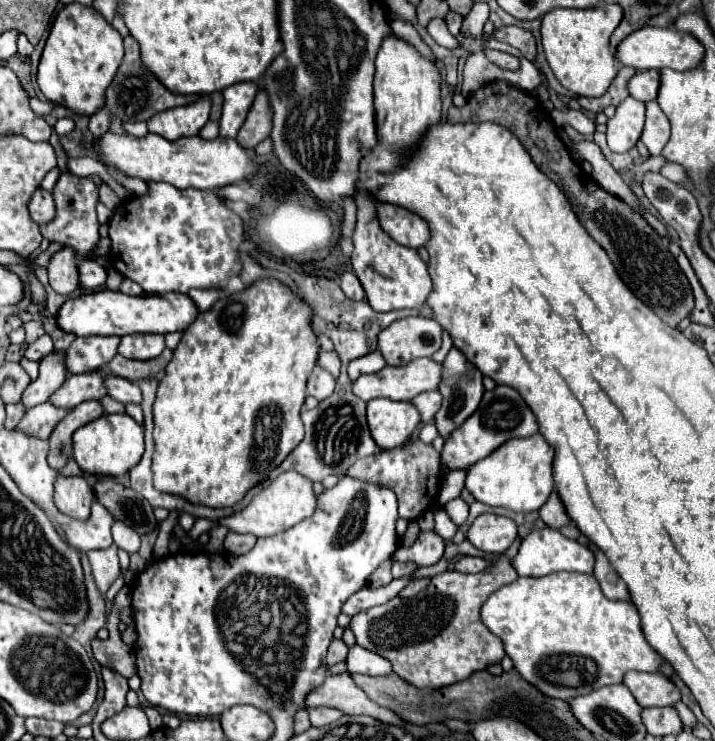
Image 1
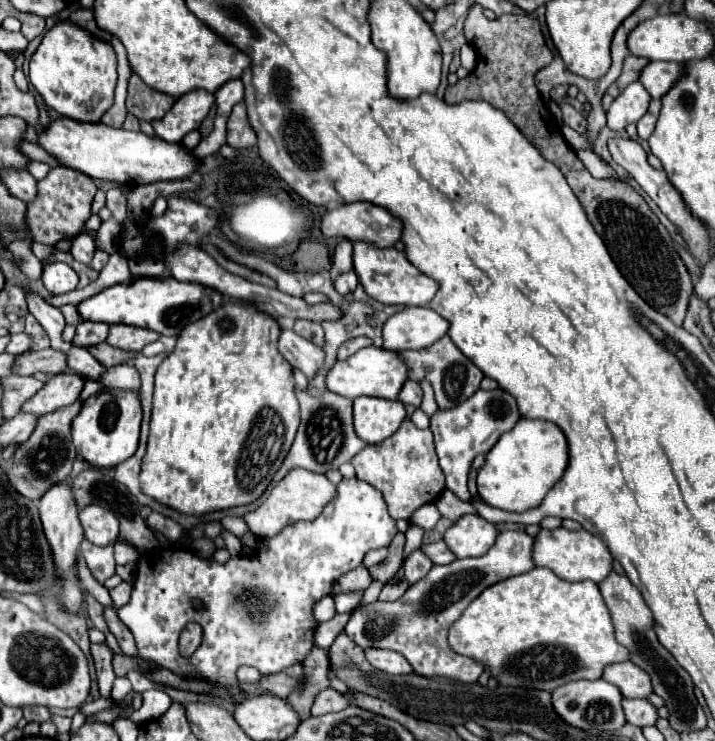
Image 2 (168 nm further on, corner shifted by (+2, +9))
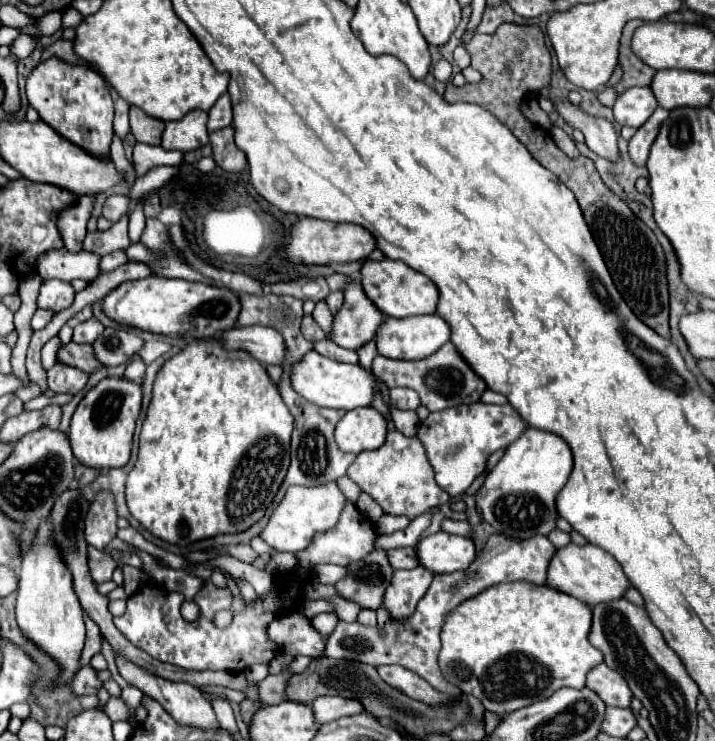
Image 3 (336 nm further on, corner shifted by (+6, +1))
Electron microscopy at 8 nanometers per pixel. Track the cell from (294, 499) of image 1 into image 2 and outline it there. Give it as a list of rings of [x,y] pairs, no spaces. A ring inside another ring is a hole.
[[[294,468],[270,490],[264,504],[260,504],[256,510],[244,514],[242,518],[248,524],[248,530],[252,534],[262,536],[262,538],[264,536],[274,536],[284,526],[288,526],[296,520],[314,520],[322,512],[322,508],[334,498],[334,492],[336,492],[336,486],[324,474]]]

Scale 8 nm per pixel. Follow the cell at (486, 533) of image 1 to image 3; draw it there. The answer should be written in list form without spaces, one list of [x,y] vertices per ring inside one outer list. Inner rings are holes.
[[[436,532],[422,538],[416,544],[416,558],[422,568],[434,574],[448,574],[464,570],[472,564],[476,556],[474,542],[470,538],[460,538],[446,532]]]

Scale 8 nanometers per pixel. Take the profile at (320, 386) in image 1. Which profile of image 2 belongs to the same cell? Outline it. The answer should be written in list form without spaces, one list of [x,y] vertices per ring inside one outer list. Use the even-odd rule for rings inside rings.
[[[282,330],[282,338],[278,348],[282,350],[282,356],[300,372],[306,374],[308,380],[312,380],[324,366],[324,350],[310,344],[308,340],[300,338],[294,330]]]

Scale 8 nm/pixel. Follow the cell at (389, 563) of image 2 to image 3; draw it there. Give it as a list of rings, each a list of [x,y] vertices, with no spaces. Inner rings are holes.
[[[374,550],[362,560],[348,564],[346,570],[348,574],[334,584],[336,592],[346,600],[356,602],[360,608],[378,610],[382,604],[386,584],[392,576],[386,552]]]

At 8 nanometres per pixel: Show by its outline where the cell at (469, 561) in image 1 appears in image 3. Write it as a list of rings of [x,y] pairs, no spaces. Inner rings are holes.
[[[392,548],[386,550],[386,558],[392,568],[416,568],[418,560],[414,560],[414,548]]]

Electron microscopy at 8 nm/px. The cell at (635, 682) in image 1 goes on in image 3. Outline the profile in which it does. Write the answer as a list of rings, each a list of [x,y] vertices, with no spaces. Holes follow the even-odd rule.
[[[598,664],[588,672],[586,688],[596,692],[606,706],[620,706],[620,708],[630,706],[632,692],[626,680],[618,672],[610,670],[606,664]]]

